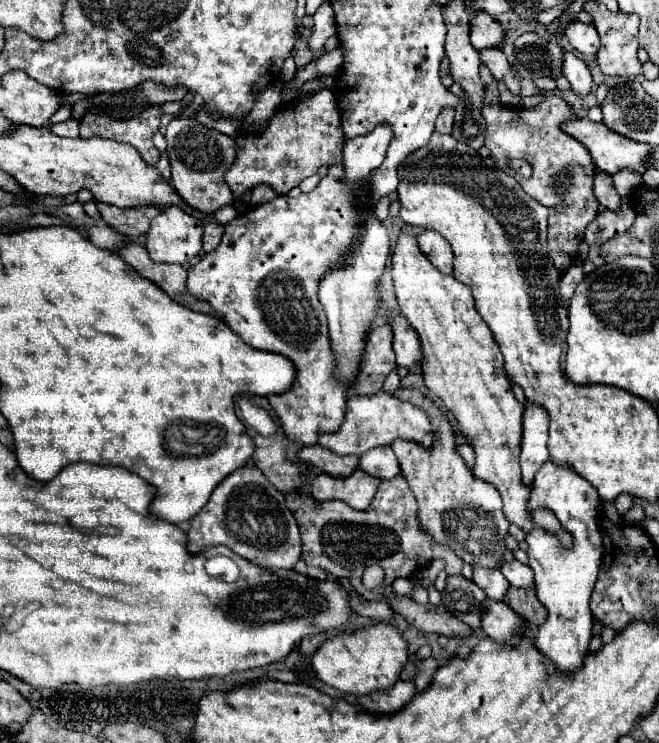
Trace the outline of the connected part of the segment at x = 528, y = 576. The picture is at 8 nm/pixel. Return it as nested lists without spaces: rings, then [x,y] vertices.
[[[519,560],[505,562],[501,566],[501,572],[509,580],[509,584],[515,586],[515,588],[531,588],[531,586],[535,586],[533,570],[527,564],[521,564]]]

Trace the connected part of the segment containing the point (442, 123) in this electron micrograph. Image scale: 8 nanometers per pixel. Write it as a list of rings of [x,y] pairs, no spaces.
[[[447,108],[445,112],[439,114],[437,124],[435,124],[435,130],[437,130],[439,134],[451,134],[451,128],[453,128],[453,110]]]

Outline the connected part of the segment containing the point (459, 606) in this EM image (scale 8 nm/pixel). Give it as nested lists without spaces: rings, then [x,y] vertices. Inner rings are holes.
[[[449,576],[447,588],[441,592],[443,606],[447,612],[457,616],[459,620],[467,622],[471,628],[481,628],[481,612],[485,612],[487,596],[463,576]]]

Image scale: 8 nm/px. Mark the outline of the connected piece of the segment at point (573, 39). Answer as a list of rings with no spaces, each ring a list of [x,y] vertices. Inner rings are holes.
[[[573,22],[565,30],[565,36],[571,42],[571,46],[585,56],[595,56],[599,50],[599,36],[597,36],[597,30],[593,26]]]

